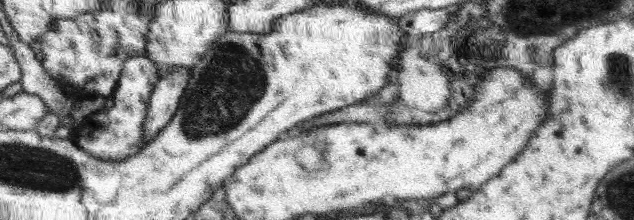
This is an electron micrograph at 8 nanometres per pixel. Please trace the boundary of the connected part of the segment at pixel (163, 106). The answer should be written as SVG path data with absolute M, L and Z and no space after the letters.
M171 68L155 85L143 122L144 139L151 141L173 119L180 99L191 79L191 69Z

